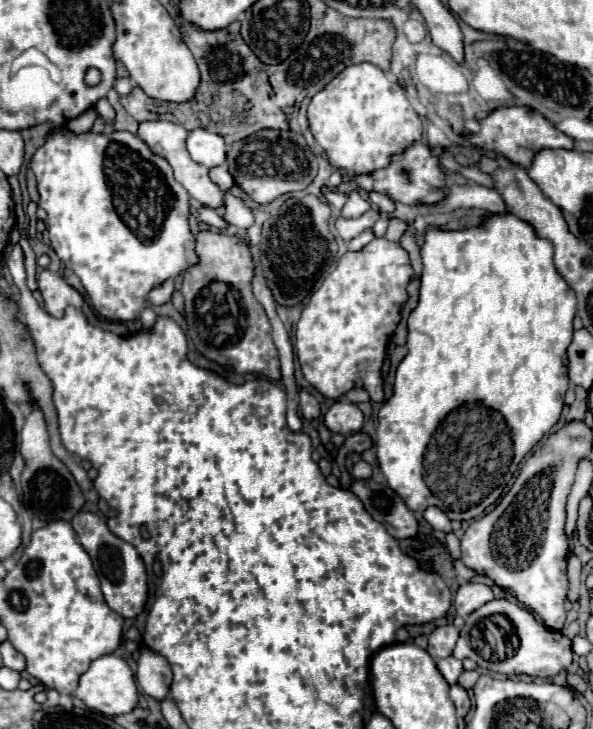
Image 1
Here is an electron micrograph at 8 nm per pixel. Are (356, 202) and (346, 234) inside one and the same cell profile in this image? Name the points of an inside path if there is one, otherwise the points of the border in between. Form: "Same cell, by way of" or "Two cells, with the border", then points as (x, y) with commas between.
Two cells, with the border (341, 216), (344, 217), (344, 219), (357, 219), (358, 217), (364, 215), (364, 213), (366, 213), (366, 211), (369, 211), (372, 207)

